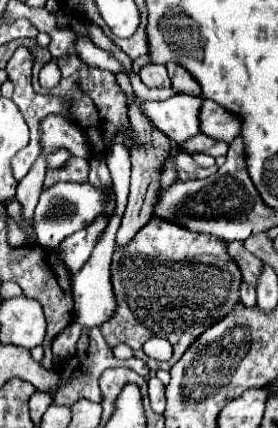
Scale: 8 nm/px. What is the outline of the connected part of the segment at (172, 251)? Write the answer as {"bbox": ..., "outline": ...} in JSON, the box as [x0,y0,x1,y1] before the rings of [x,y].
{"bbox":[102,215,242,371],"outline":[[[156,215],[150,217],[144,229],[140,229],[128,245],[116,247],[110,271],[112,271],[112,289],[116,295],[116,311],[112,319],[108,319],[106,325],[102,325],[102,335],[110,347],[116,347],[120,343],[132,347],[134,355],[146,363],[148,355],[142,351],[142,345],[150,337],[156,335],[166,337],[174,347],[174,355],[170,361],[164,363],[148,363],[148,367],[154,371],[158,369],[170,371],[170,367],[182,357],[188,345],[194,343],[208,327],[224,319],[232,311],[232,307],[240,301],[242,275],[238,263],[228,255],[226,243],[218,237],[212,237],[208,233],[194,233],[180,223]]]}

